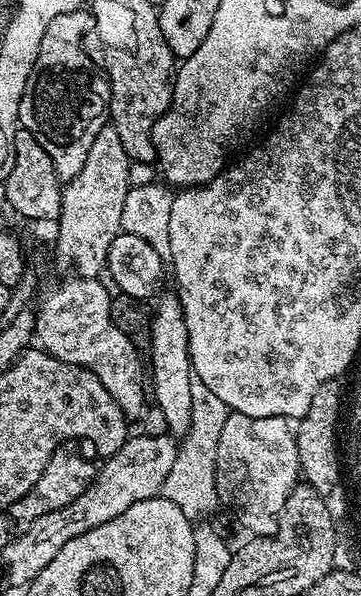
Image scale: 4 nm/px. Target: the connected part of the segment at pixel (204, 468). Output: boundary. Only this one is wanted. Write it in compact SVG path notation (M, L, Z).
M189 372L191 385L191 426L176 449L173 470L166 476L160 486L160 495L173 502L178 509L193 520L205 520L209 514L219 508L219 495L216 492L216 458L217 447L225 422L230 416L230 408L205 382L198 377L197 372Z

